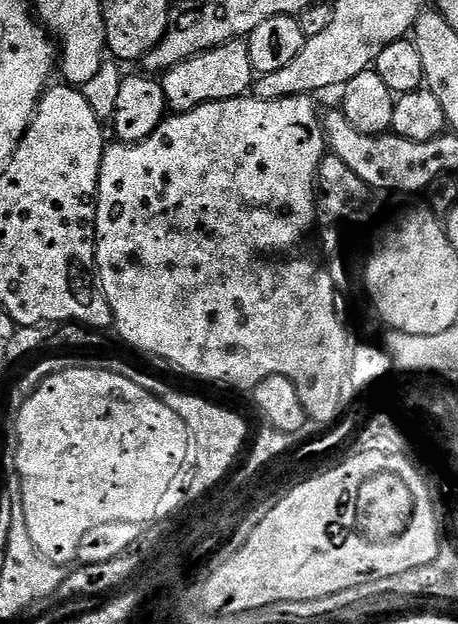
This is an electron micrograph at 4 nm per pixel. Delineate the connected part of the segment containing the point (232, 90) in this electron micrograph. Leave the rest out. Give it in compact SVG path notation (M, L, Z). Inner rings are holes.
M231 40L214 50L198 54L163 73L160 80L164 97L173 113L189 112L198 106L219 100L236 100L245 95L253 84L250 50L244 40Z

